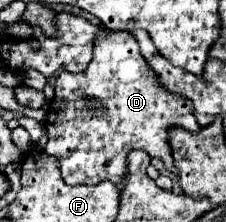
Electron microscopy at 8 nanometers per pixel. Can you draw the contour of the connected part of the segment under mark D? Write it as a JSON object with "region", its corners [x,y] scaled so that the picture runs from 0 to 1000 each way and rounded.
{"region":[[[562,144],[438,153],[438,189],[420,189],[412,270],[385,297],[385,315],[367,333],[279,324],[252,351],[243,441],[226,459],[226,486],[208,495],[190,577],[217,622],[199,694],[261,721],[270,802],[305,838],[350,838],[350,829],[412,838],[456,811],[482,811],[518,847],[544,847],[544,802],[562,793],[562,703],[580,676],[633,676],[659,703],[695,703],[721,721],[748,775],[774,775],[739,595],[757,577],[819,577],[836,595],[889,586],[889,568],[854,523],[845,459],[704,396],[704,369],[686,369],[686,333],[650,315],[650,279],[633,279],[633,252],[615,243],[615,198]]]}

